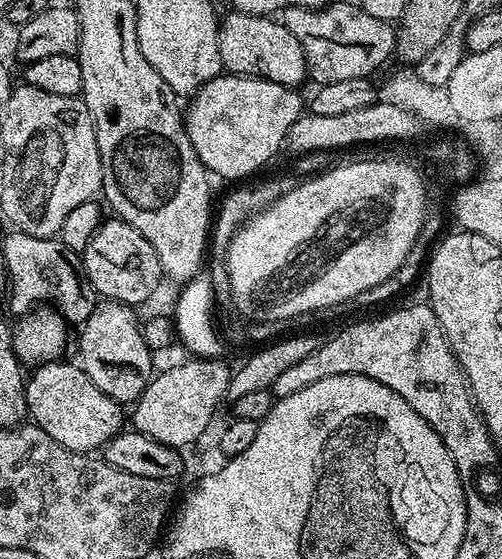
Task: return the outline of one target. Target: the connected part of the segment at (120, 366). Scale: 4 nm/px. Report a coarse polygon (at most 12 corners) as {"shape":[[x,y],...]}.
{"shape":[[101,299],[79,329],[84,373],[121,406],[154,375],[133,305]]}

